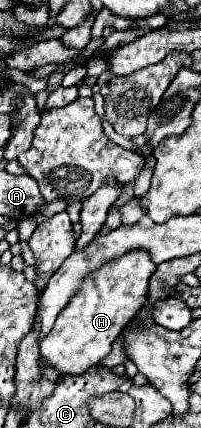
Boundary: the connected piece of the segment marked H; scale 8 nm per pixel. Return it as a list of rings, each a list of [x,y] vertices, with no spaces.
[[[146,250],[126,252],[124,256],[108,260],[98,270],[90,272],[84,278],[84,284],[80,286],[80,290],[72,296],[72,300],[56,318],[54,328],[40,342],[44,362],[48,366],[54,366],[60,374],[82,374],[90,366],[96,366],[112,350],[112,342],[122,334],[122,330],[132,322],[132,318],[144,308],[148,298],[148,280],[154,272],[156,272],[156,264],[150,260],[150,254]]]

